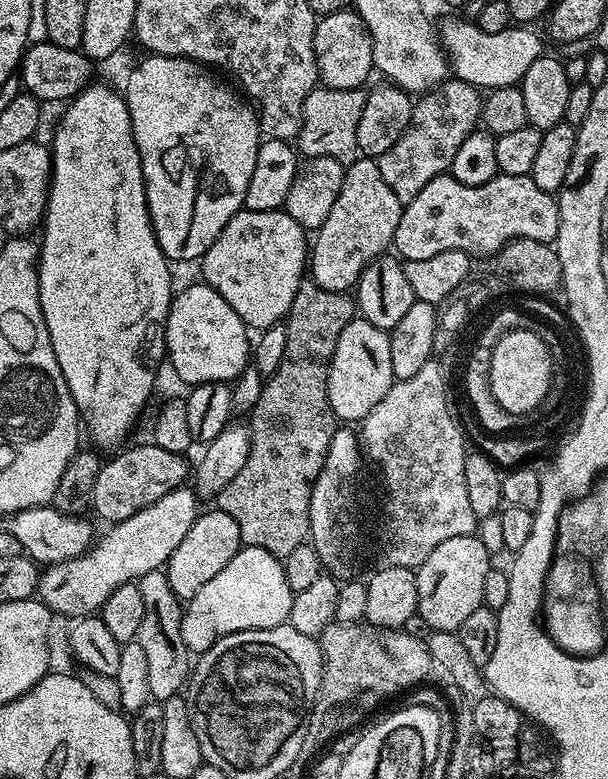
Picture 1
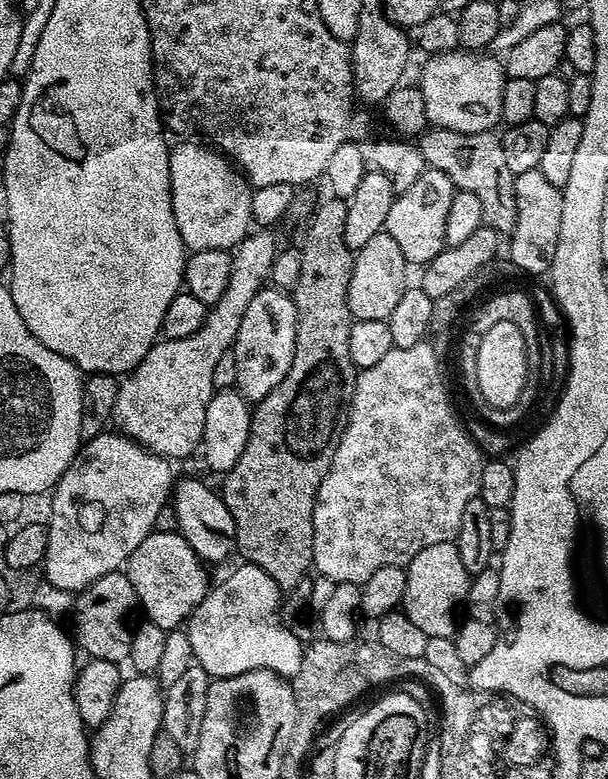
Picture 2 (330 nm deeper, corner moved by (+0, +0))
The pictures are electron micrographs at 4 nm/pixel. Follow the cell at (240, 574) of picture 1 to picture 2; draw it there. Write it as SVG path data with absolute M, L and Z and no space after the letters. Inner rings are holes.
M247 562L241 565L241 568L234 569L217 588L215 585L209 591L208 597L188 617L186 631L190 638L192 659L202 670L206 670L209 678L237 676L250 670L270 670L285 678L294 677L302 666L305 645L299 644L295 634L287 632L280 625L282 589L276 585L274 578L270 578L270 574L266 574L266 570Z

